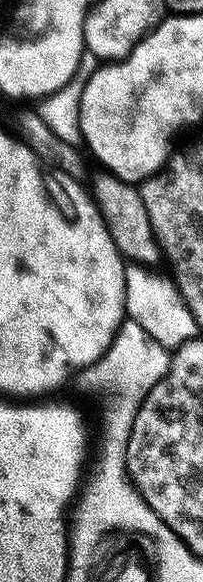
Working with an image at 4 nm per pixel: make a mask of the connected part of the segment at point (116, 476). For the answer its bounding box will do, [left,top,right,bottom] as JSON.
[76,319,170,521]

